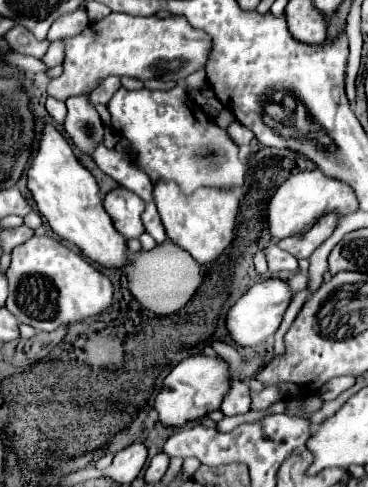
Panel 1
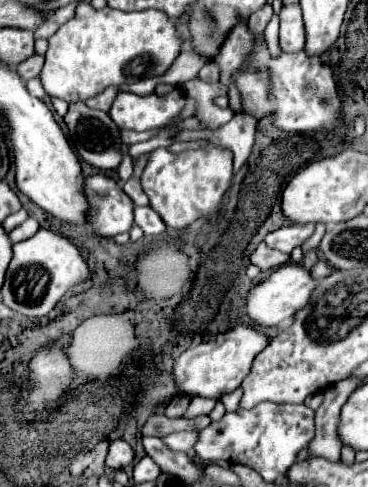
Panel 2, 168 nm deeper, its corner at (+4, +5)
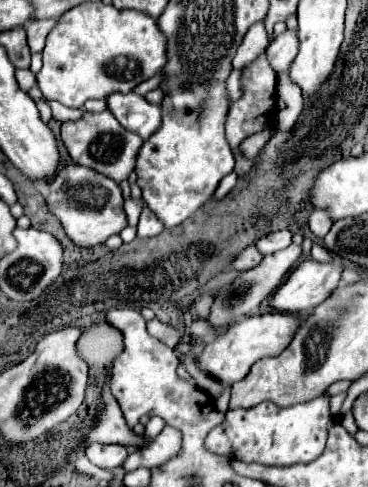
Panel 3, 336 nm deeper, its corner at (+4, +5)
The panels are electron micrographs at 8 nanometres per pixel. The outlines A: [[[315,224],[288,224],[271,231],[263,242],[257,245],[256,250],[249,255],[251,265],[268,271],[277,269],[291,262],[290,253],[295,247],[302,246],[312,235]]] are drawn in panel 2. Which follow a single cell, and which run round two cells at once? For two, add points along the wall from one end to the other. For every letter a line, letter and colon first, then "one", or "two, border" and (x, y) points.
A: two, border (263, 242), (276, 249), (289, 255)

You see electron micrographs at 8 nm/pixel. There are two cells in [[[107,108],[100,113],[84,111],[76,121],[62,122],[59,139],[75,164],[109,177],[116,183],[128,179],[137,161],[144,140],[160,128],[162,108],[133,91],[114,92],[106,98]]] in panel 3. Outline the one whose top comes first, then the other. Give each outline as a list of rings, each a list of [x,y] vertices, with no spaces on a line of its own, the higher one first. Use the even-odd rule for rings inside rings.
[[[133,91],[114,92],[106,98],[107,109],[118,119],[123,129],[148,139],[162,124],[162,108]]]
[[[107,108],[100,113],[84,111],[78,120],[62,122],[59,139],[75,164],[94,169],[119,184],[128,179],[128,175],[135,170],[138,152],[144,144],[138,134],[123,129],[118,119]]]

